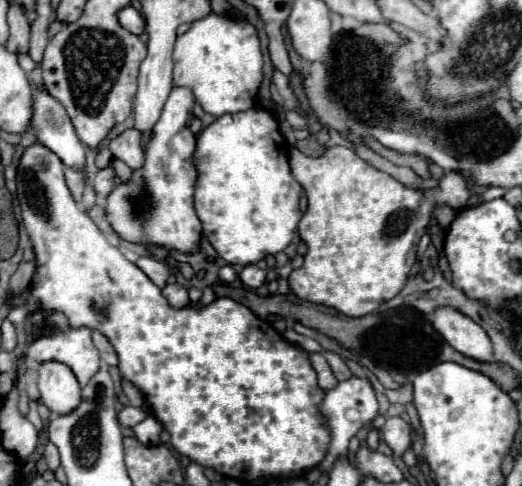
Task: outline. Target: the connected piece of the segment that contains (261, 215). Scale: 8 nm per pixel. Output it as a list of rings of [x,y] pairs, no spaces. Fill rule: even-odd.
[[[265,108],[223,114],[199,132],[195,150],[195,164],[199,170],[195,186],[195,210],[203,222],[205,236],[225,262],[241,266],[255,264],[269,254],[283,252],[291,244],[301,220],[299,198],[303,188],[291,174],[287,152],[289,144],[285,144],[285,138],[279,130],[279,120]]]

